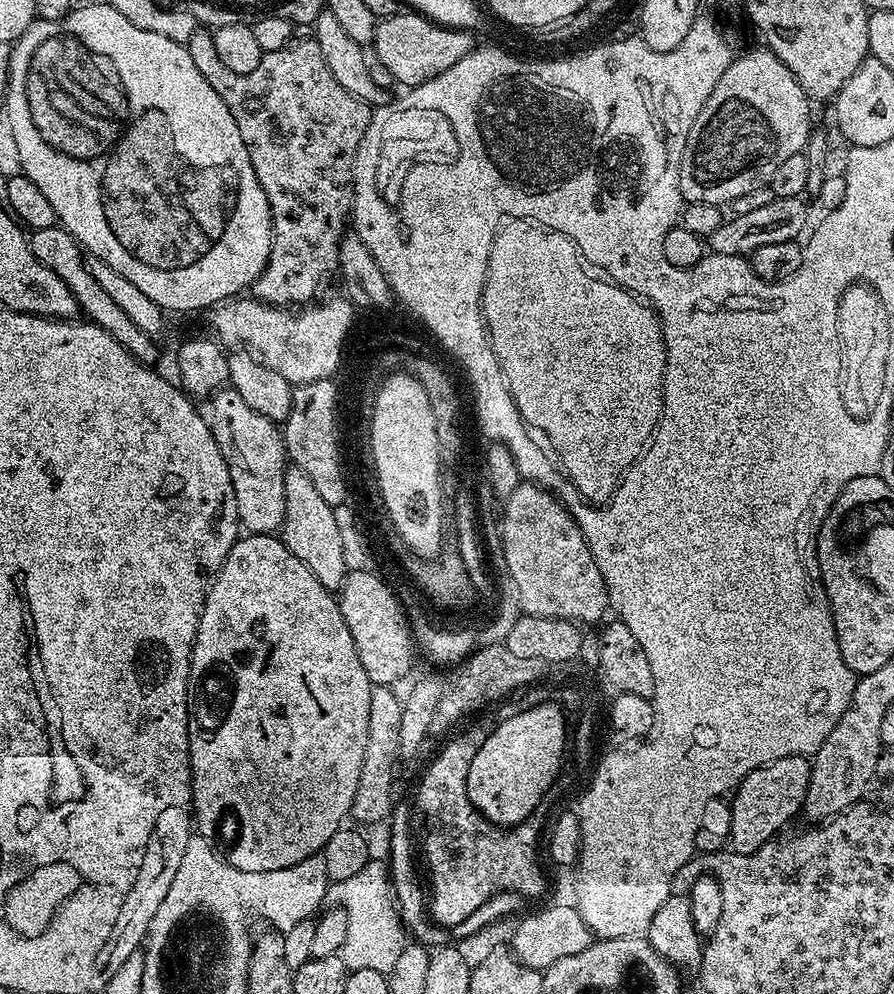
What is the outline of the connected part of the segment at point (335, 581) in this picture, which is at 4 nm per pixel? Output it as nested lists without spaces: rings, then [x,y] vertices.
[[[295,466],[289,467],[284,473],[286,486],[286,510],[284,511],[284,524],[278,536],[284,545],[326,586],[329,590],[339,590],[344,584],[344,577],[350,569],[346,566],[346,558],[342,554],[342,537],[338,534],[338,518],[336,509],[328,504],[318,494],[314,482],[302,474]]]

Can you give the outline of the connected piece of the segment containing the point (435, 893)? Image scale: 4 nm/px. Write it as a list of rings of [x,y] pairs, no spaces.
[[[476,728],[454,737],[425,770],[414,801],[425,820],[424,860],[428,863],[426,884],[430,889],[427,907],[431,919],[449,930],[500,892],[535,898],[540,887],[546,884],[544,872],[536,861],[536,843],[540,840],[540,824],[536,818],[513,827],[507,836],[504,833],[507,831],[492,824],[468,797],[470,762],[474,762],[474,754],[478,754],[484,738],[485,733]]]

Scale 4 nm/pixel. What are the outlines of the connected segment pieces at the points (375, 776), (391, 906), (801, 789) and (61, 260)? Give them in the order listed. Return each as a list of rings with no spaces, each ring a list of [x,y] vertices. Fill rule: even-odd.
[[[376,686],[370,694],[370,726],[368,727],[366,754],[350,813],[351,819],[360,826],[376,824],[379,820],[387,821],[393,812],[392,783],[395,782],[396,776],[392,771],[395,770],[400,760],[398,732],[402,723],[402,700],[399,695],[395,696],[392,692],[395,691],[391,687]]]
[[[370,858],[353,877],[329,883],[325,901],[345,910],[348,917],[346,941],[340,955],[349,971],[374,969],[384,975],[390,974],[408,943],[408,936],[399,916],[389,865],[383,859]]]
[[[791,756],[778,758],[778,762],[770,762],[736,785],[731,797],[732,821],[730,822],[731,851],[745,856],[754,854],[767,840],[773,839],[776,832],[795,812],[804,807],[806,790],[810,782],[812,765],[809,757]],[[736,796],[736,797],[735,797]]]
[[[62,226],[33,228],[28,236],[28,245],[34,254],[34,258],[41,260],[58,278],[62,278],[62,282],[66,282],[66,286],[70,286],[70,294],[74,294],[79,311],[85,312],[83,315],[91,323],[97,324],[102,330],[106,330],[106,334],[113,336],[140,363],[149,366],[157,363],[155,360],[160,356],[159,350],[156,349],[157,341],[146,335],[142,330],[138,330],[138,326],[134,326],[134,322],[130,322],[130,318],[126,318],[125,312],[114,303],[114,298],[110,298],[110,294],[106,294],[106,290],[102,290],[102,286],[98,286],[98,282],[94,282],[80,243],[66,229]]]

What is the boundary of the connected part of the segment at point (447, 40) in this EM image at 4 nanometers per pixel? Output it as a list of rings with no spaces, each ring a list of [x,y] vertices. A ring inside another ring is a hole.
[[[402,10],[397,16],[383,17],[377,23],[371,47],[376,48],[375,59],[379,64],[394,74],[396,84],[404,84],[403,87],[409,89],[417,88],[422,82],[430,82],[430,78],[438,78],[438,74],[450,70],[450,66],[472,51],[472,35],[471,31],[449,28],[423,14]]]

